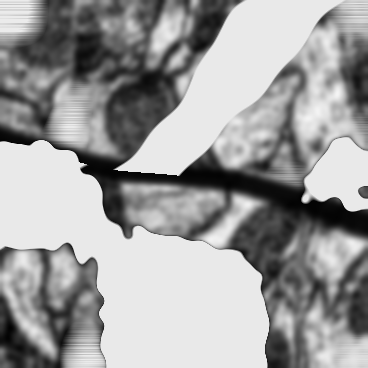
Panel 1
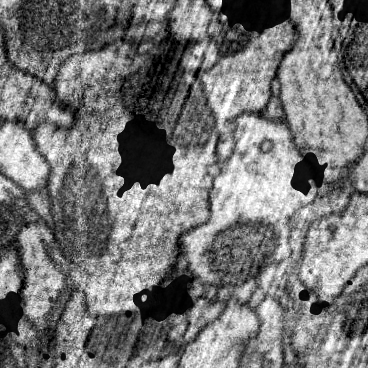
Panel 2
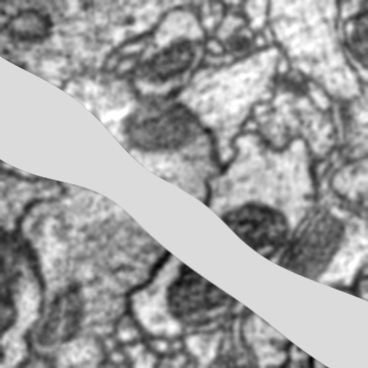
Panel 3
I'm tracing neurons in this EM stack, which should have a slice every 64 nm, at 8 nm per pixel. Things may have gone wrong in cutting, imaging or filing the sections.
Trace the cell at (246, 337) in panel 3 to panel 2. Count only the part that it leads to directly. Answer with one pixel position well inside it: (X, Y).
(338, 247)

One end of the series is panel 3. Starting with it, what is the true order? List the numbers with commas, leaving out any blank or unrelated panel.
3, 1, 2

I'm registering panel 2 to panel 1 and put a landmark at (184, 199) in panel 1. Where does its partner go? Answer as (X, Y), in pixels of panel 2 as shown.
(164, 206)

